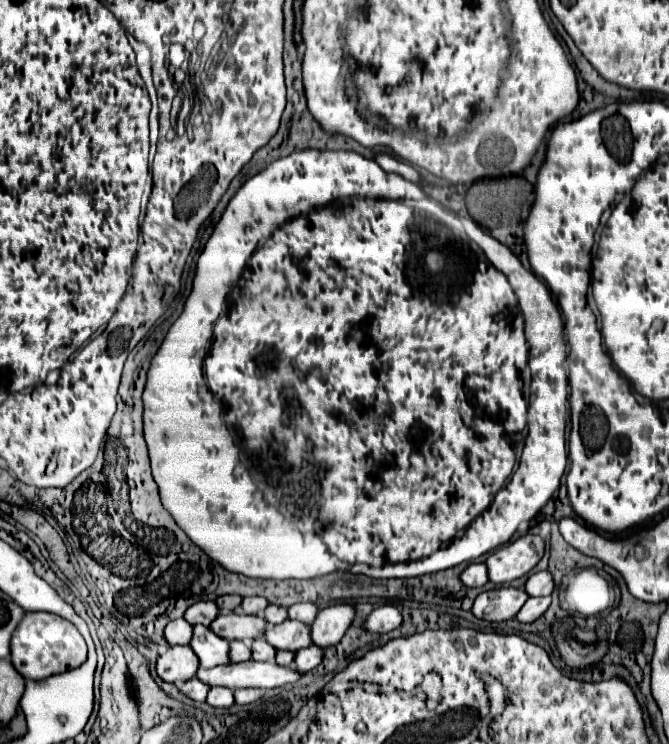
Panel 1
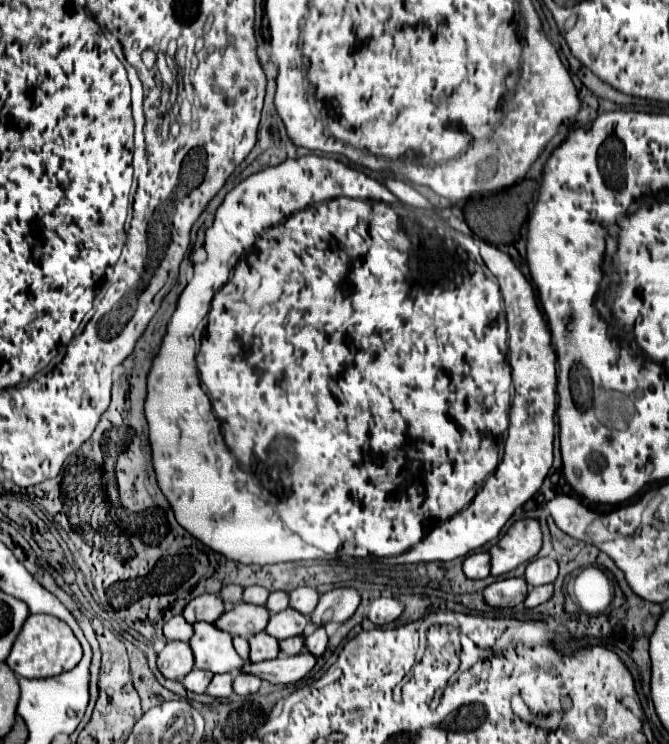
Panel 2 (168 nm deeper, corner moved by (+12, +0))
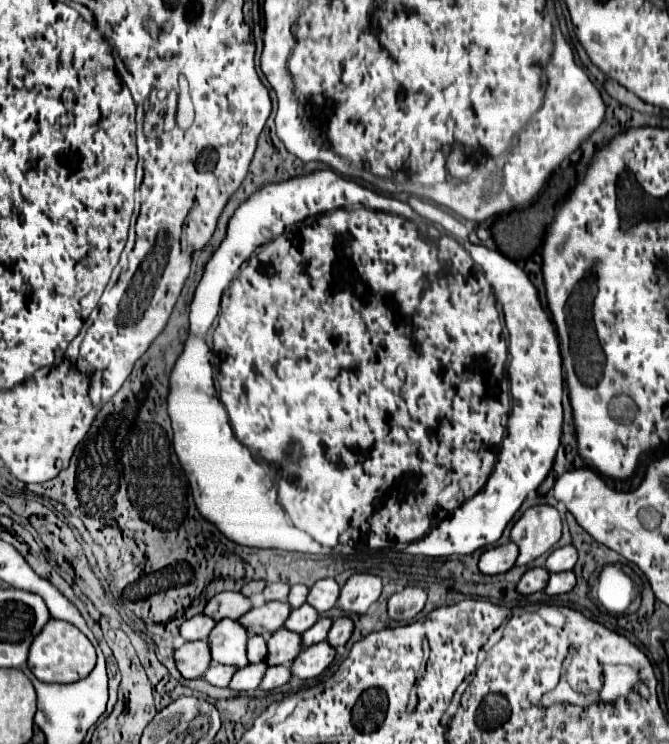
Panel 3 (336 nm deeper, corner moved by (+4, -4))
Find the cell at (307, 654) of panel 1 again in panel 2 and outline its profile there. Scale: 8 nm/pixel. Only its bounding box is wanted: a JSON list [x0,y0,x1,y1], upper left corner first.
[306,628,328,656]

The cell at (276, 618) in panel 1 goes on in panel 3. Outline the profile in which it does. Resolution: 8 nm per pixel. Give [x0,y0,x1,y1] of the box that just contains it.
[288,584,308,608]

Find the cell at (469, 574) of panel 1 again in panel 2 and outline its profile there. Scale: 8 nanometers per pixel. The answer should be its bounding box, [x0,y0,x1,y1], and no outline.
[464,552,490,580]

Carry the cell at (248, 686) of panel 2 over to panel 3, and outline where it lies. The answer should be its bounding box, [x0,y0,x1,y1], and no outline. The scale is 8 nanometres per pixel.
[260,666,292,692]

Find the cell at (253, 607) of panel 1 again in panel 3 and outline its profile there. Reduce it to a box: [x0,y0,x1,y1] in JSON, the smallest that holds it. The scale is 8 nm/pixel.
[264,582,290,600]

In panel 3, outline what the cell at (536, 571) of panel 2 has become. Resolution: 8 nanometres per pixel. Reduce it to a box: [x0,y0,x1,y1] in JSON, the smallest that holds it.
[546,544,576,574]

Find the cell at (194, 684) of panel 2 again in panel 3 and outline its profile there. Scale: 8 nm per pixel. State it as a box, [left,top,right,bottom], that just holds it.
[204,664,234,688]

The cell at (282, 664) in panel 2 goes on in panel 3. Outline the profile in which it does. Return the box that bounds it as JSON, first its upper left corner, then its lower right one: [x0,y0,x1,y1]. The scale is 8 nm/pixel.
[290,640,334,680]

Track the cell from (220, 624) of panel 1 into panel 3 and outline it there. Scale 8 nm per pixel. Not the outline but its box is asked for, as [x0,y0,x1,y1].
[238,602,290,636]

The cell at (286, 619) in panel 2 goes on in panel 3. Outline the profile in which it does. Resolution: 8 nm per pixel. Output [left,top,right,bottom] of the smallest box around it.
[284,604,318,634]

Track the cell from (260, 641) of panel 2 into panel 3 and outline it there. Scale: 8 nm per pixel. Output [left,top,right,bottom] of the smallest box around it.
[266,628,300,666]

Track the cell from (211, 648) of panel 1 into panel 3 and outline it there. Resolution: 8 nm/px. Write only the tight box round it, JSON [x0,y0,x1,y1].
[208,620,250,668]

